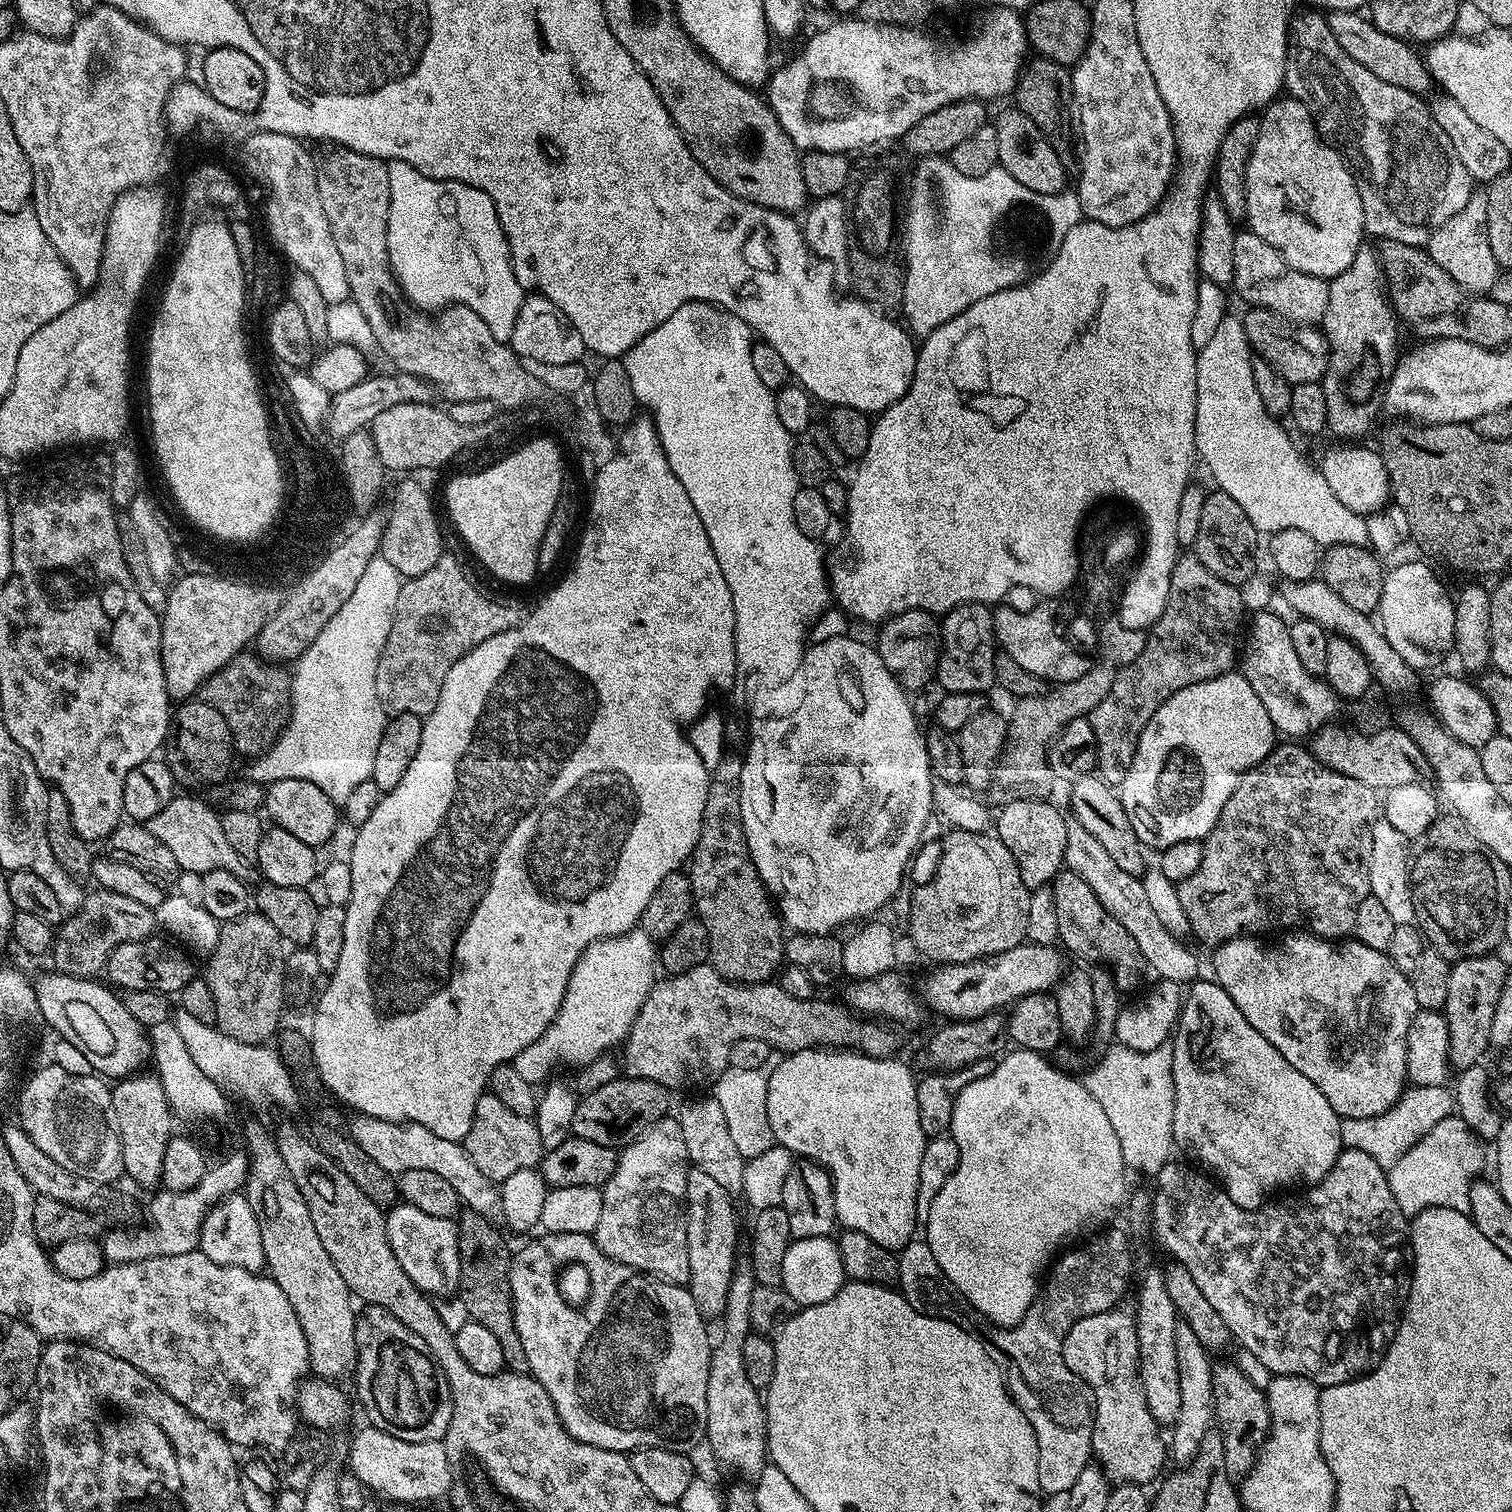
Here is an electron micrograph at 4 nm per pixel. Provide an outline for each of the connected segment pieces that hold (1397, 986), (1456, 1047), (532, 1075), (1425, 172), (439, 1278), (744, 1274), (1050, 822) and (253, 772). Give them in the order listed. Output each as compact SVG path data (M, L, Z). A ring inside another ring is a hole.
M1304 930L1285 936L1288 937L1281 944L1263 944L1260 941L1263 939L1241 934L1235 940L1228 940L1225 944L1219 945L1213 951L1216 953L1212 956L1212 968L1216 971L1215 983L1220 984L1222 990L1226 990L1226 994L1230 994L1230 998L1234 998L1234 1006L1238 1006L1238 1010L1242 1010L1242 1018L1246 1018L1246 1022L1250 1022L1250 1026L1254 1026L1254 1030L1258 1030L1258 1034L1262 1034L1262 1038L1266 1038L1266 1042L1270 1042L1270 1046L1274 1046L1274 1050L1278 1050L1278 1054L1282 1054L1282 1058L1286 1058L1286 1062L1290 1062L1290 1066L1294 1066L1294 1070L1298 1070L1298 1074L1306 1074L1306 1078L1310 1078L1310 1082L1314 1082L1314 1086L1318 1086L1318 1090L1322 1090L1322 1094L1326 1094L1326 1102L1330 1102L1330 1106L1334 1106L1334 1110L1340 1117L1346 1119L1374 1118L1376 1115L1390 1110L1396 1105L1392 1101L1392 1088L1396 1088L1396 1076L1403 1076L1408 1080L1406 1038L1410 1034L1410 1022L1414 1022L1418 1011L1409 977L1402 970L1398 970L1398 966L1394 966L1387 951L1371 948L1355 938L1348 938L1336 943L1331 939L1321 938Z
M1496 954L1475 956L1455 961L1451 965L1442 1011L1447 1018L1447 1028L1450 1030L1449 1065L1455 1071L1459 1072L1477 1065L1482 1060L1484 1052L1489 1051L1491 1047L1490 1027L1502 986L1508 979L1506 966L1498 957Z
M635 935L609 936L607 940L594 942L578 958L562 998L562 1006L543 1034L540 1035L522 1054L512 1061L526 1082L539 1085L544 1075L555 1064L576 1064L583 1066L594 1062L609 1050L621 1043L632 1029L634 1018L642 1002L652 989L653 977L627 976L632 964L627 956L636 952ZM541 1079L541 1080L540 1080Z
M1300 10L1293 15L1288 30L1288 53L1284 67L1284 88L1293 100L1302 102L1306 110L1310 110L1312 121L1316 123L1316 130L1320 139L1326 144L1333 145L1337 152L1344 157L1360 183L1360 197L1364 211L1364 230L1369 237L1380 236L1394 242L1424 246L1435 228L1442 225L1466 202L1470 202L1474 191L1474 181L1471 174L1462 166L1458 154L1454 154L1454 146L1450 138L1438 126L1432 116L1429 105L1423 104L1421 97L1415 92L1407 92L1398 86L1390 86L1390 82L1382 82L1382 78L1374 78L1366 66L1354 62L1338 41L1334 34L1330 34L1328 21L1319 11ZM1436 152L1441 152L1448 159L1448 172L1436 180L1432 173L1432 163L1436 160ZM1383 176L1393 176L1400 180L1401 192L1392 192L1388 200L1372 200L1372 184Z
M397 1202L387 1209L384 1225L394 1258L398 1258L402 1270L410 1274L410 1282L418 1290L436 1297L460 1288L460 1229L455 1219L434 1218L434 1214L418 1210L418 1206Z
M740 1266L733 1272L722 1317L724 1333L715 1341L710 1358L710 1382L706 1382L706 1448L722 1467L733 1468L740 1478L757 1477L768 1460L764 1402L747 1377L746 1364L742 1362L742 1342L746 1342L752 1326L750 1294L757 1286L751 1267Z
M1010 800L994 816L994 834L1014 854L1018 874L1030 890L1051 885L1065 867L1069 821L1048 800Z
M377 554L369 562L362 578L358 578L358 586L354 586L354 594L342 602L342 610L322 626L322 634L318 634L318 638L314 638L314 642L310 642L308 649L295 661L296 673L293 671L290 676L292 699L288 723L272 747L249 763L252 765L246 772L247 779L267 786L282 778L302 778L314 782L314 786L318 786L318 790L322 790L322 794L337 806L343 805L344 799L361 782L371 780L374 754L378 754L378 742L382 742L386 723L384 707L378 702L376 671L398 606L401 583L398 570L394 570L384 556Z

